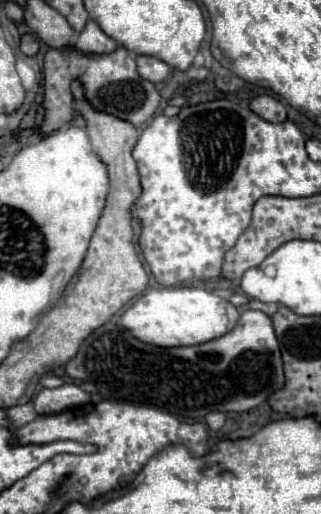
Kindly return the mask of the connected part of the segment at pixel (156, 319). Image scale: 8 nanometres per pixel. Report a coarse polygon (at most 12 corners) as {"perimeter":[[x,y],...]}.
{"perimeter":[[153,288],[121,324],[163,348],[233,330],[239,308],[205,288]]}

